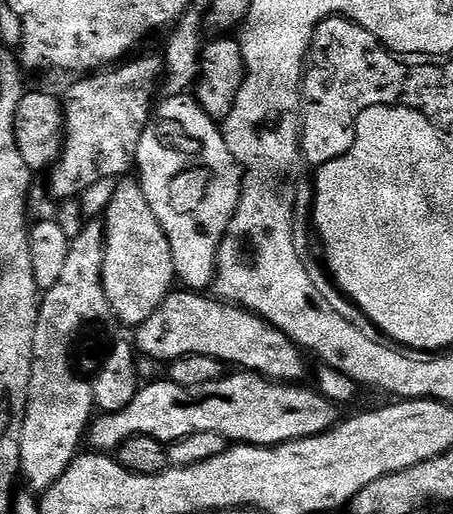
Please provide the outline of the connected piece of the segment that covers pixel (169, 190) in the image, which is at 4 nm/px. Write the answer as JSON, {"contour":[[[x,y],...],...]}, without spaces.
{"contour":[[[193,96],[166,97],[163,102],[153,110],[144,135],[140,135],[136,177],[144,191],[144,199],[148,199],[148,207],[152,207],[152,215],[156,215],[164,235],[168,235],[175,278],[181,284],[183,281],[187,290],[206,291],[214,284],[218,251],[242,199],[242,166],[232,151],[228,151],[219,122],[213,121]]]}

